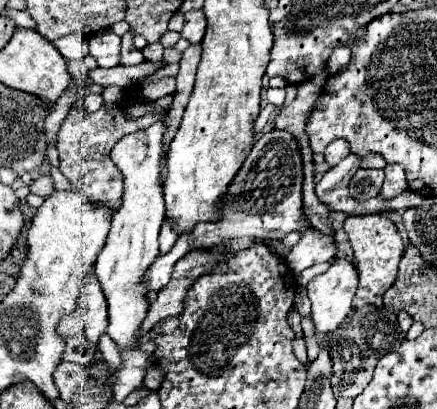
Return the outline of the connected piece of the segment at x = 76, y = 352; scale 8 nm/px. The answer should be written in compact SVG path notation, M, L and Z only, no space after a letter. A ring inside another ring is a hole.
M74 314L66 316L60 324L58 324L60 336L66 342L66 350L64 350L64 360L80 364L80 366L88 366L94 356L96 356L96 346L92 342L88 342L82 324L78 322L78 318Z

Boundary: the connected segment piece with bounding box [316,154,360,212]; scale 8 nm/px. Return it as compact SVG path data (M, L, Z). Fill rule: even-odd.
M348 154L340 164L330 168L316 184L318 200L326 204L332 212L348 212L348 208L340 208L340 206L342 202L350 200L348 184L358 168L360 168L360 158L356 158L354 154Z

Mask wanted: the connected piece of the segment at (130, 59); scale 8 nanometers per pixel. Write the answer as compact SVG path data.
M128 30L122 36L122 64L124 66L134 66L134 64L140 64L142 60L144 60L142 52L134 48L134 34L132 34L132 30Z

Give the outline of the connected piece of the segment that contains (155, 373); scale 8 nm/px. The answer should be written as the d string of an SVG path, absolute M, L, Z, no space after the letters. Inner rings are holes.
M154 362L154 364L146 370L144 386L146 386L148 390L158 390L160 384L162 384L162 380L164 380L164 372L162 372L162 368L156 368L156 362Z

